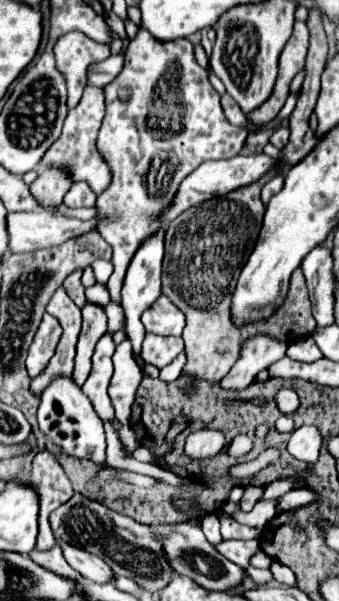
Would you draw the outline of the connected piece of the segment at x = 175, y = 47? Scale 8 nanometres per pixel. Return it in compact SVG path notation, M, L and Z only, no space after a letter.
M138 30L138 34L128 42L124 54L122 72L106 86L106 116L98 134L98 150L110 166L112 180L110 186L98 196L96 208L100 216L98 232L112 246L114 272L108 280L108 290L112 300L120 300L122 280L140 242L156 232L162 224L158 214L168 208L184 176L194 172L206 160L222 160L236 156L248 136L248 128L232 126L220 106L220 96L208 82L206 70L196 62L194 48L190 40L156 42L148 32Z

